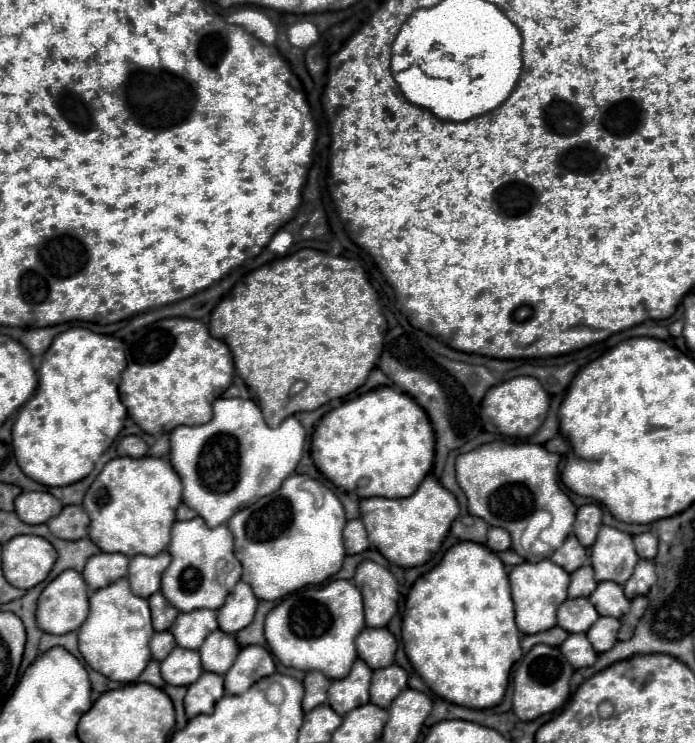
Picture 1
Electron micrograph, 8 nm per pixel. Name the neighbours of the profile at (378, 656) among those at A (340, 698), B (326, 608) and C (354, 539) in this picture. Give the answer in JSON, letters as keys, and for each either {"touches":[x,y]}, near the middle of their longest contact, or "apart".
{"A":{"touches":[366,662]},"B":{"touches":[355,640]},"C":"apart"}

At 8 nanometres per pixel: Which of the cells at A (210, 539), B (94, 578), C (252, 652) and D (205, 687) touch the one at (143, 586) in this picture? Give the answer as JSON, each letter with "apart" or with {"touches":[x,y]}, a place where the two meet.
{"A":{"touches":[166,569]},"B":{"touches":[128,567]},"C":"apart","D":"apart"}

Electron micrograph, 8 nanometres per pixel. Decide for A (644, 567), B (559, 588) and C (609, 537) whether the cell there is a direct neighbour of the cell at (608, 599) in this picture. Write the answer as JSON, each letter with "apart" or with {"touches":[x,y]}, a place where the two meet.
{"A":{"touches":[624,593]},"B":"apart","C":{"touches":[611,581]}}

